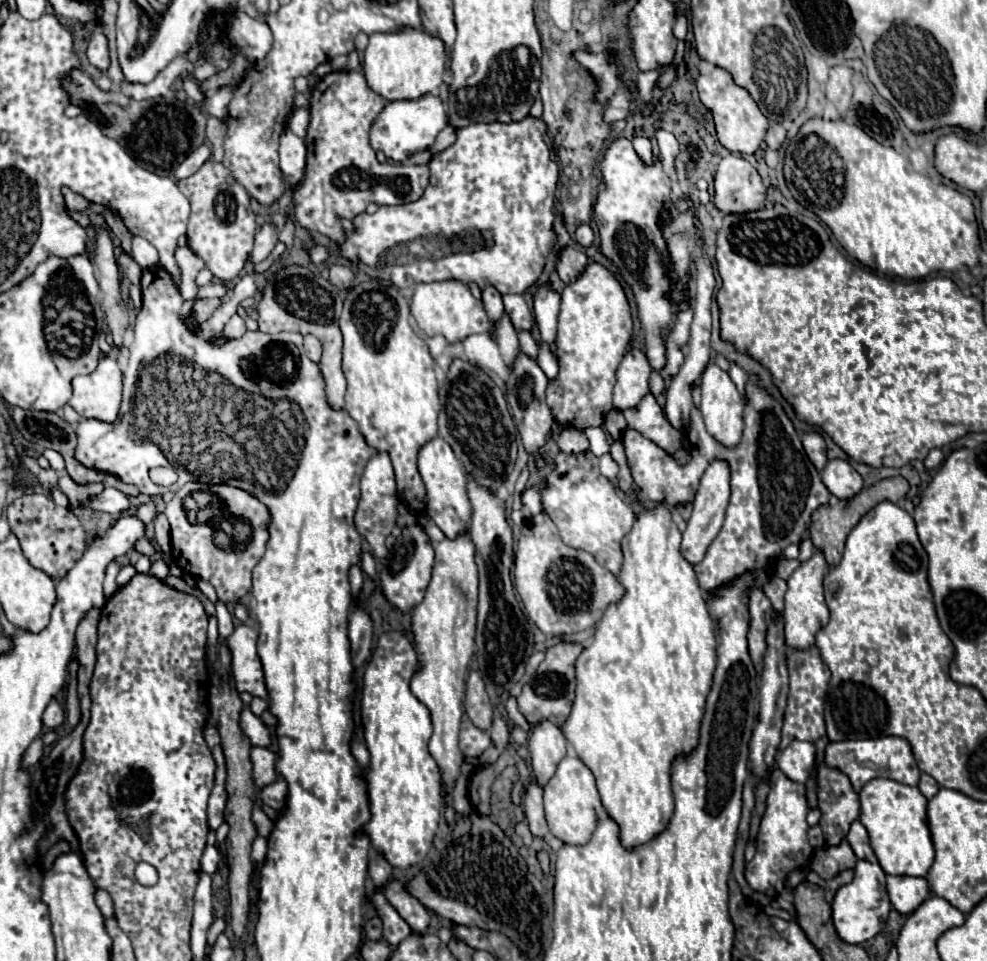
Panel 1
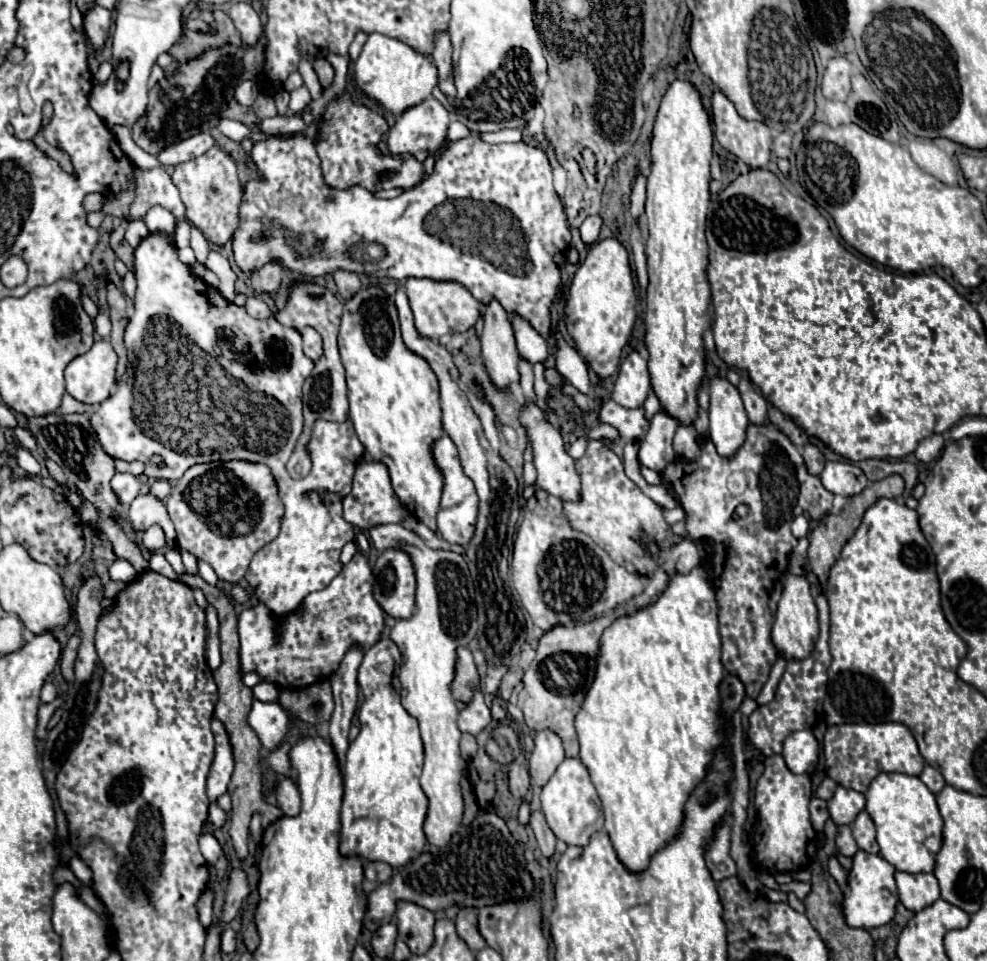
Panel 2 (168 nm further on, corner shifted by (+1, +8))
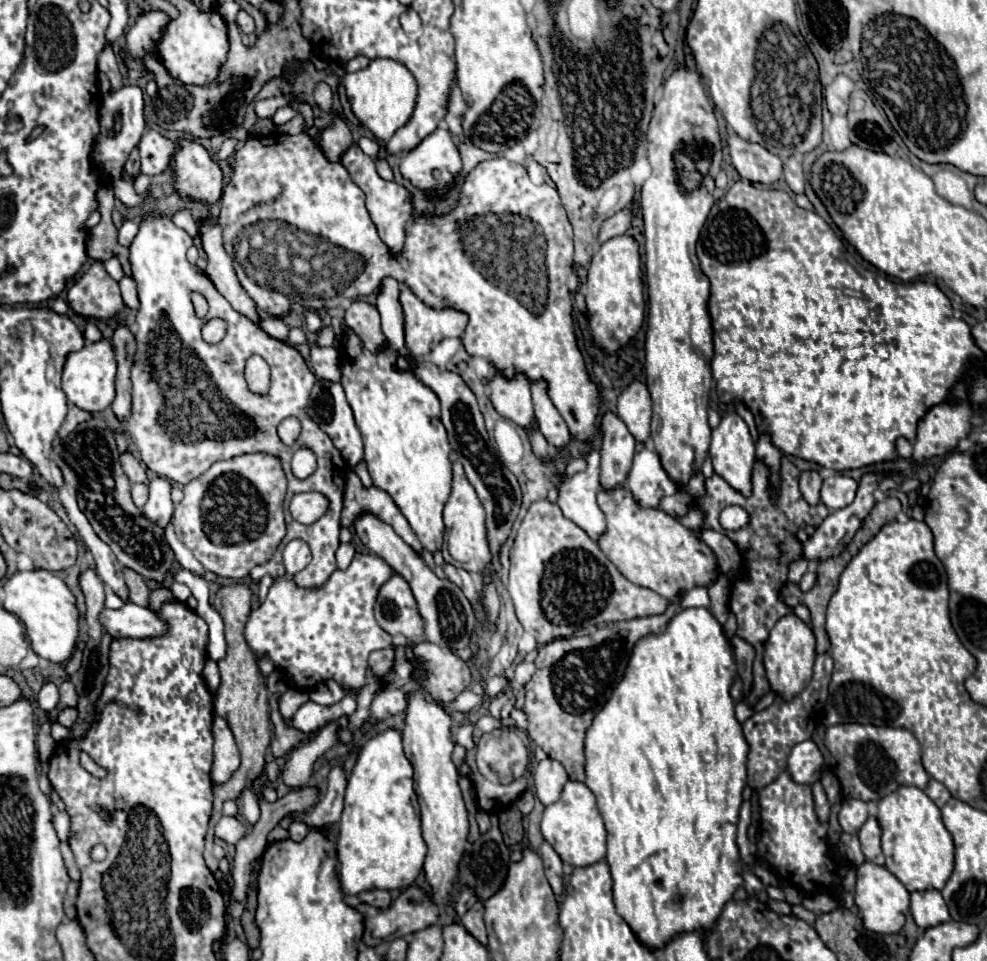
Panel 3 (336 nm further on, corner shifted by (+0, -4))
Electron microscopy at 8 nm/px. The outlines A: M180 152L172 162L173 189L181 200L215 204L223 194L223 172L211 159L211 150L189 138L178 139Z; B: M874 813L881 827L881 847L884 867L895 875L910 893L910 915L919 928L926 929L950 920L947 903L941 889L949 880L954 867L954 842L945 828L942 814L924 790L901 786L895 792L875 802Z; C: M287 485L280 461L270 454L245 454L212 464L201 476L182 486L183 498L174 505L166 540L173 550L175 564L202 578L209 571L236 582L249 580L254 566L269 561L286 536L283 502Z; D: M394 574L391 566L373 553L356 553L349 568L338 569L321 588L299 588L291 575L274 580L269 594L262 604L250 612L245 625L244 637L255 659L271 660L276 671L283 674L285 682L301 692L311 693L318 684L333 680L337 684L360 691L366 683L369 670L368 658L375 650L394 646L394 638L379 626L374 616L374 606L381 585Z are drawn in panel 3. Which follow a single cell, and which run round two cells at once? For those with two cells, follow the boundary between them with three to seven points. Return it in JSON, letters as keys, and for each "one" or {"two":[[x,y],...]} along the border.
{"A":"one","B":{"two":[[939,891],[932,888],[914,890],[910,893]]},"C":{"two":[[171,522],[176,537],[207,571]]},"D":"one"}

